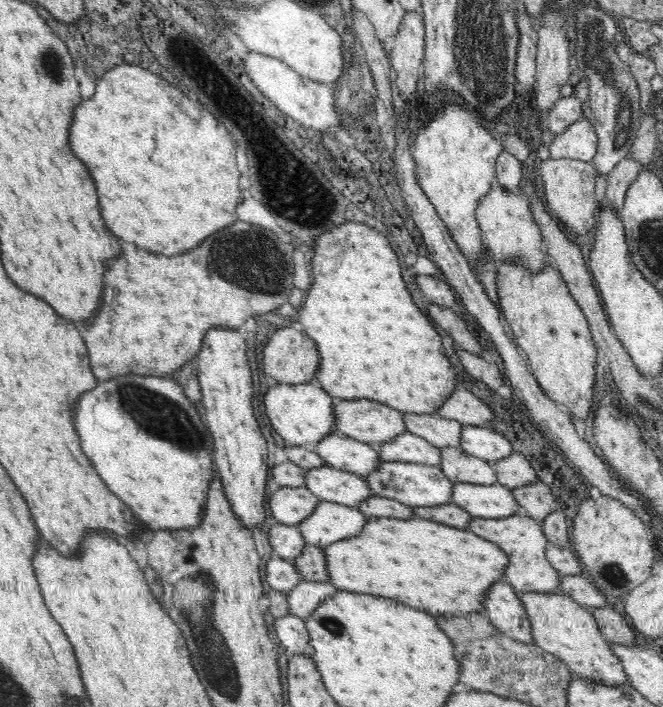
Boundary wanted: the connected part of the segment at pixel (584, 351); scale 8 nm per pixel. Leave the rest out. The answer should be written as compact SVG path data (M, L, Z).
M546 260L543 272L530 273L519 262L502 262L498 272L497 294L499 306L505 317L508 328L515 340L518 350L523 354L534 378L543 389L543 392L556 404L560 404L571 416L586 420L594 398L594 384L596 382L596 356L597 348L593 344L591 330L580 305L571 295L567 284L562 279L560 272L553 270Z

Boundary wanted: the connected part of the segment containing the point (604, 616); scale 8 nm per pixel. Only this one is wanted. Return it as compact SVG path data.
M588 608L594 615L596 624L602 636L609 643L620 643L622 645L635 645L639 634L634 633L634 629L626 620L613 608Z

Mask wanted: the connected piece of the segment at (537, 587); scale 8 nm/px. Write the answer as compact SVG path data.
M522 512L504 518L472 517L467 530L493 542L504 551L509 563L505 566L502 580L512 585L516 593L561 593L561 573L546 558L545 550L549 543L536 519Z

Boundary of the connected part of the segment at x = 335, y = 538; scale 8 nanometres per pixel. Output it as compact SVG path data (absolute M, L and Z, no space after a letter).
M320 501L315 511L297 524L306 545L325 547L350 538L364 530L368 518L357 507Z

